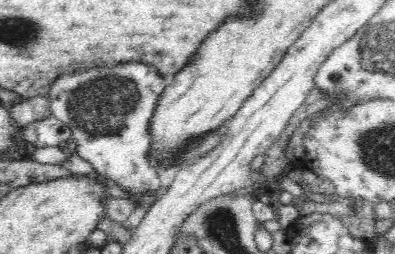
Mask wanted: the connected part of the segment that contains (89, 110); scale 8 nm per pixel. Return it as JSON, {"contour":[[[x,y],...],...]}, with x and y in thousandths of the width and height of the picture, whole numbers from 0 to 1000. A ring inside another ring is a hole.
{"contour":[[[334,240],[284,260],[253,260],[218,276],[185,280],[149,299],[119,374],[132,453],[177,500],[180,547],[192,563],[192,606],[225,638],[243,681],[286,709],[294,724],[339,764],[390,756],[410,732],[408,673],[377,626],[382,591],[380,488],[397,433],[405,378],[423,327],[385,256]]]}

